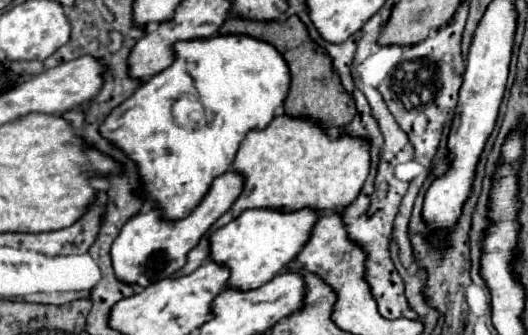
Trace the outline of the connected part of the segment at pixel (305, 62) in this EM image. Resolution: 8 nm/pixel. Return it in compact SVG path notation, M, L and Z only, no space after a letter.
M229 16L221 26L221 34L247 34L273 44L283 54L291 70L291 88L285 98L287 114L309 116L313 120L319 120L323 128L345 126L355 116L355 100L349 92L345 92L339 74L333 68L331 56L309 38L307 26L299 16L291 16L285 22L273 20L273 24L253 24L253 20L237 20L237 16Z

